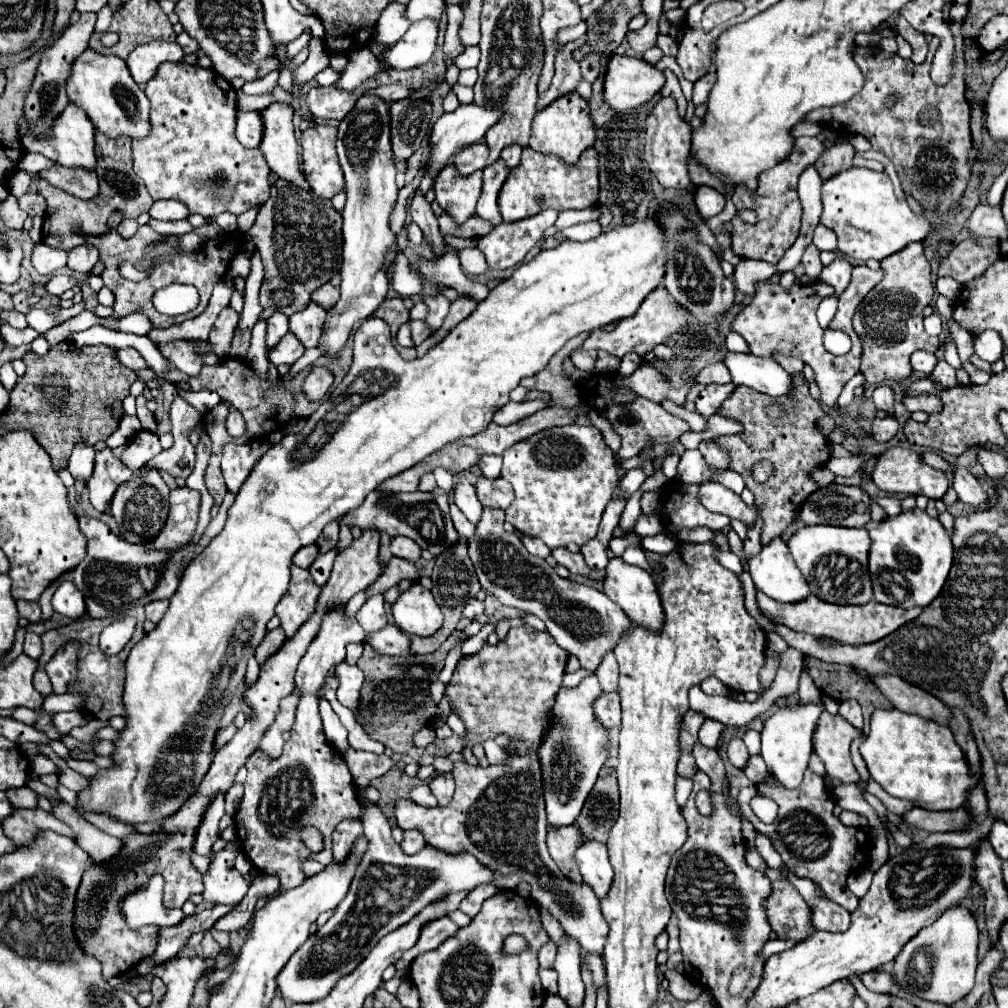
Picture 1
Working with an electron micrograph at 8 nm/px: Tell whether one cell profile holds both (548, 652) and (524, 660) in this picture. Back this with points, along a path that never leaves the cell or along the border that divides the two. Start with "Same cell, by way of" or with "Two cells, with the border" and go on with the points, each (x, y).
Same cell, by way of (538, 662)

